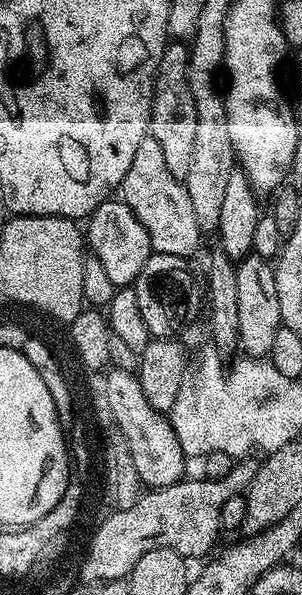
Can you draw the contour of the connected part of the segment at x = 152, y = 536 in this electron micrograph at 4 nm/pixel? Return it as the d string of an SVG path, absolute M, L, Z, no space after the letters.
M237 463L221 480L185 478L174 486L153 488L145 491L129 508L109 511L103 531L96 536L95 548L89 561L89 573L97 576L126 578L133 566L150 550L169 548L180 556L207 557L216 544L216 535L221 535L220 515L222 502L231 496L239 496L254 478L257 465Z

